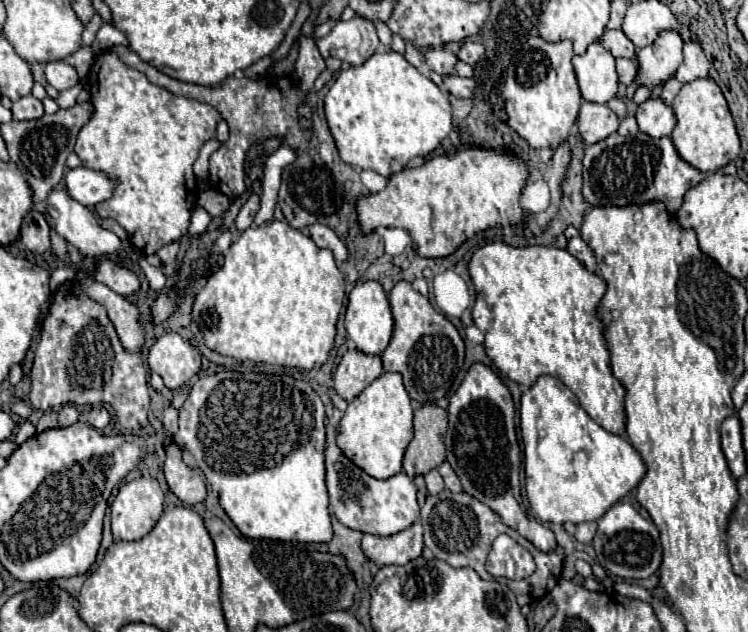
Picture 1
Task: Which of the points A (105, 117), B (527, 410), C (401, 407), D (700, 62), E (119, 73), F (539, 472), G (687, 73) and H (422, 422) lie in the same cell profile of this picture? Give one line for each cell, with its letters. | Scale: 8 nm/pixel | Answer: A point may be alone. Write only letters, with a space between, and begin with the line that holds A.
A E
B F
C
D G
H

